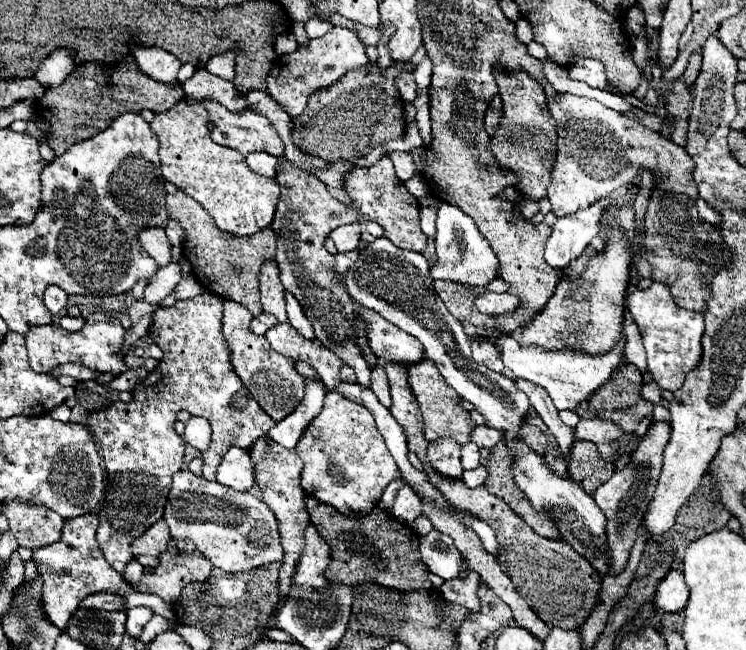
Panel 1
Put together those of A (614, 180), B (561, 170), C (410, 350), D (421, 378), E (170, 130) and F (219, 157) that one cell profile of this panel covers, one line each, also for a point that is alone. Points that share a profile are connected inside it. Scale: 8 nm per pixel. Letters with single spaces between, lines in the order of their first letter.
A B
C
D
E F

